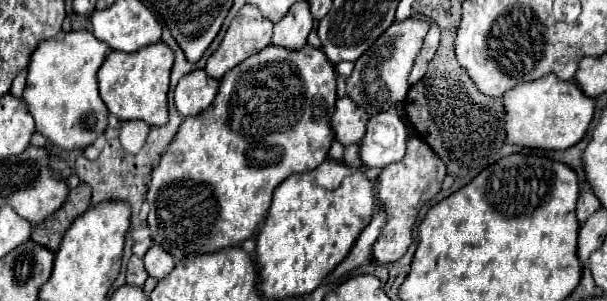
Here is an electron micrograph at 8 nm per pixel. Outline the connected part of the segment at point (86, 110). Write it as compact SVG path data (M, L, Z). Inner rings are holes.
M71 30L53 40L37 44L29 68L23 102L35 120L35 132L61 150L87 148L107 130L109 110L97 92L97 68L103 64L109 46L89 30Z

